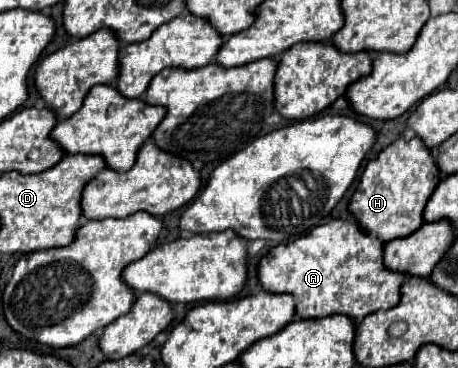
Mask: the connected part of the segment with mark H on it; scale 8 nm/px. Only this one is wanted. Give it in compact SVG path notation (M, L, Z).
M417 136L411 140L399 138L365 166L349 210L355 214L357 222L381 242L403 238L413 234L425 222L425 204L439 182L441 170L437 168L437 162L425 142Z

